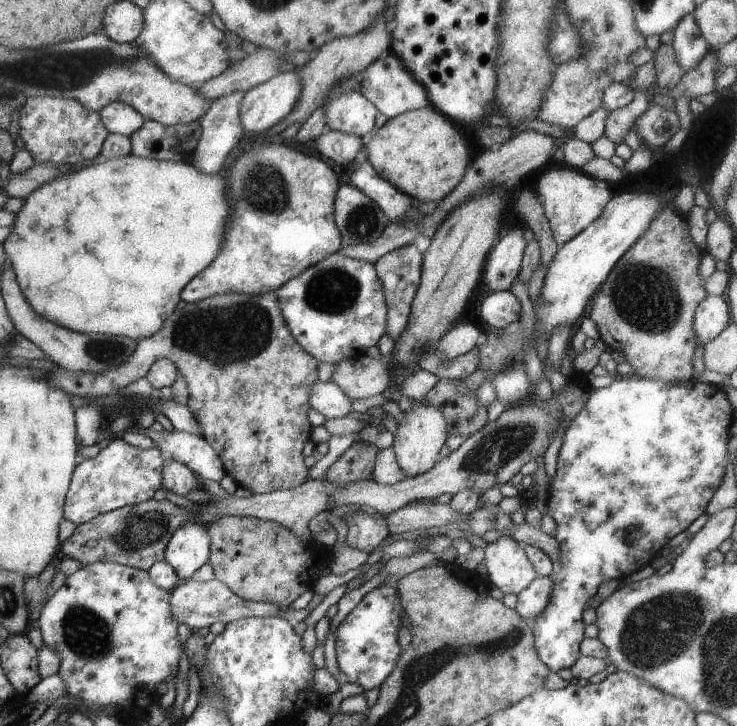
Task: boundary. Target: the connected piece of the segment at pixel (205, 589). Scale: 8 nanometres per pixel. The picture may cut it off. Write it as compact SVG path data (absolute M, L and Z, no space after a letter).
M189 578L179 581L169 591L169 610L171 610L173 620L177 620L178 624L185 624L193 631L208 628L213 622L221 622L225 625L243 617L277 617L279 608L280 606L275 606L275 604L243 600L215 578L204 582L194 581Z

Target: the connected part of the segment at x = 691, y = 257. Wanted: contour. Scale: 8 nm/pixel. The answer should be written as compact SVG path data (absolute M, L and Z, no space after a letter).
M663 208L645 232L633 242L633 246L615 262L609 274L603 279L593 298L593 306L588 318L593 320L598 336L608 350L615 350L625 356L633 376L639 378L661 378L669 384L679 384L691 379L692 357L695 349L695 332L691 330L691 320L696 306L705 298L705 279L697 272L703 252L695 246L684 216L674 208Z

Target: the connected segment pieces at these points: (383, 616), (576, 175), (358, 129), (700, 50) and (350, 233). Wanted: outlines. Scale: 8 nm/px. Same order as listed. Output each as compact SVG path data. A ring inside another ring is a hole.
M395 585L377 586L361 595L359 602L345 613L334 631L334 650L338 669L347 676L349 682L367 691L380 686L401 654L397 633L401 627L403 609Z
M552 162L533 176L531 183L539 196L553 240L559 245L571 240L587 224L593 222L612 196L605 181L595 180L575 168L557 167Z
M347 90L325 104L325 129L358 137L370 133L377 110L360 92Z
M693 11L679 18L672 31L671 48L673 48L675 62L687 72L697 66L701 57L708 51L707 42L701 38L701 32L693 18Z
M341 182L335 192L333 218L341 247L372 243L389 224L375 202L349 182Z

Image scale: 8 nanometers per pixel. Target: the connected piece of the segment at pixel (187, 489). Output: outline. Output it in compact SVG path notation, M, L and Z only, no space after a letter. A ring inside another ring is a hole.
M172 458L163 459L163 468L161 468L161 484L162 488L177 494L178 496L186 497L193 490L201 488L201 482L197 477L185 466L175 462Z

